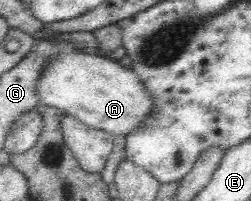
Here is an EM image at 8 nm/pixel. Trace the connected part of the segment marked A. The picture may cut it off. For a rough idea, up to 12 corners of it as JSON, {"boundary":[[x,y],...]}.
{"boundary":[[61,52],[43,104],[114,137],[139,129],[154,98],[118,61]]}

